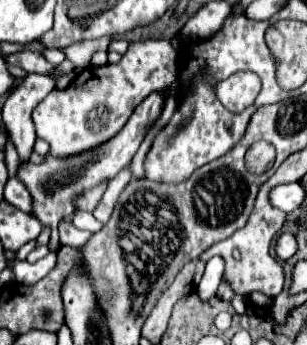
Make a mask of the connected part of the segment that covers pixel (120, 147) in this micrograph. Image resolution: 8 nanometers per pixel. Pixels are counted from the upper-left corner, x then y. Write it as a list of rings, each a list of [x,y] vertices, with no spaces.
[[[153,91],[149,97],[145,97],[141,101],[141,105],[133,111],[131,119],[127,121],[127,125],[121,129],[121,133],[117,133],[117,137],[113,137],[113,141],[107,141],[105,145],[101,145],[101,149],[95,149],[95,153],[83,153],[81,157],[71,157],[67,161],[57,161],[55,157],[47,155],[47,161],[41,165],[33,165],[27,163],[21,167],[19,177],[21,181],[25,181],[25,185],[29,187],[29,191],[33,193],[33,215],[43,223],[43,225],[51,225],[51,241],[49,241],[49,249],[57,251],[59,249],[59,235],[57,235],[57,225],[75,213],[75,207],[71,203],[71,197],[77,195],[79,191],[97,185],[103,179],[113,179],[123,167],[127,167],[133,159],[133,155],[137,153],[141,141],[145,139],[149,127],[159,119],[161,111],[163,111],[163,103],[165,103],[165,95],[161,91]]]

